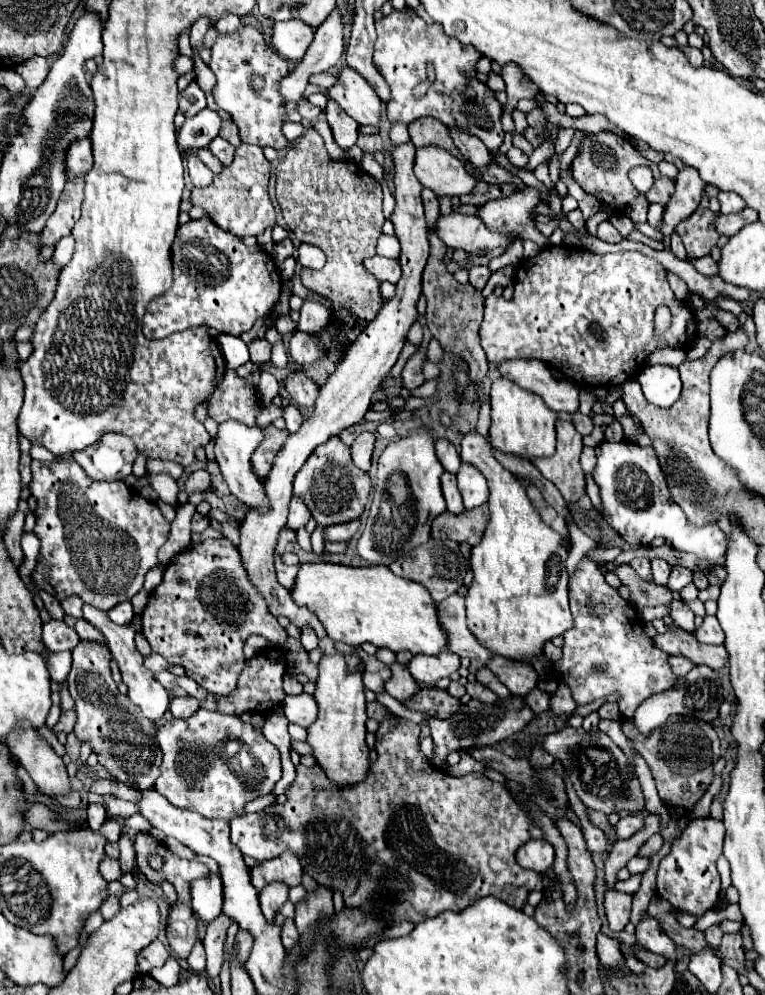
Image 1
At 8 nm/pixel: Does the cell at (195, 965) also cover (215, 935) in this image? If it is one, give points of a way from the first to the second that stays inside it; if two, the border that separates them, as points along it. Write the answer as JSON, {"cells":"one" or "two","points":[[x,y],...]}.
{"cells":"two","points":[[202,941],[203,949],[205,950],[207,956],[207,964],[204,973]]}

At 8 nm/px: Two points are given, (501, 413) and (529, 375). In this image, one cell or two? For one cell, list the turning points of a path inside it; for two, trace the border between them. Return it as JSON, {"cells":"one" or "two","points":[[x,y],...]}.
{"cells":"two","points":[[501,375],[504,378],[514,380],[522,388],[541,396],[546,406],[552,412],[557,413],[559,417]]}

